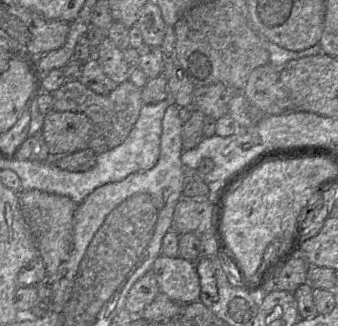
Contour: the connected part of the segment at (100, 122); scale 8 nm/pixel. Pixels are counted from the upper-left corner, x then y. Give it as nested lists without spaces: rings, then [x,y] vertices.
[[[79,79],[67,80],[53,92],[53,111],[70,111],[87,115],[92,123],[89,148],[98,155],[119,146],[129,135],[142,107],[141,89],[126,80],[110,93],[99,94]]]

